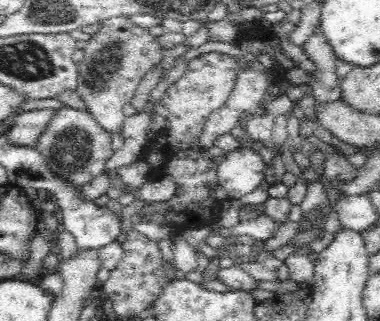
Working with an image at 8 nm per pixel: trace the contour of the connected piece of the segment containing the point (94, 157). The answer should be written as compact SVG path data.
M64 105L61 108L50 109L48 125L40 134L37 144L33 147L45 161L48 171L58 181L64 182L76 190L87 182L98 178L104 171L104 166L110 161L113 151L111 141L100 126L88 113Z

